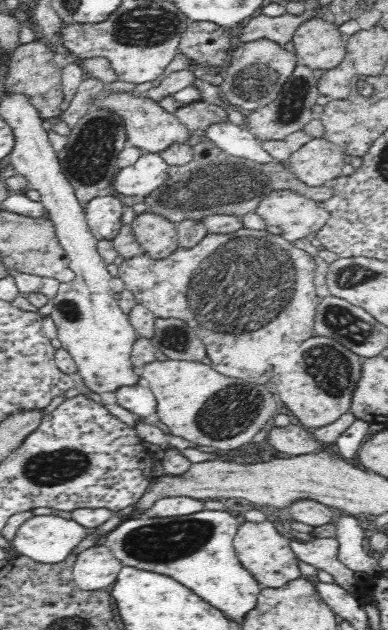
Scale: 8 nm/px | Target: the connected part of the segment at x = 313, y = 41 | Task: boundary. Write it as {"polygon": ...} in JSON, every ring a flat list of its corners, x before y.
{"polygon":[[321,17,300,24,291,40,299,63,313,70,335,68,346,55,341,35,335,23]]}

